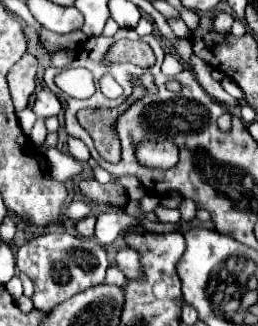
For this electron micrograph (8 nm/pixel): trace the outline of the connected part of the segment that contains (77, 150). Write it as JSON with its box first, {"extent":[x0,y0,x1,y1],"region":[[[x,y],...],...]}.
{"extent":[68,137,90,160],"region":[[[69,137],[68,138],[68,150],[69,153],[78,160],[88,160],[90,153],[86,145],[79,139]]]}

